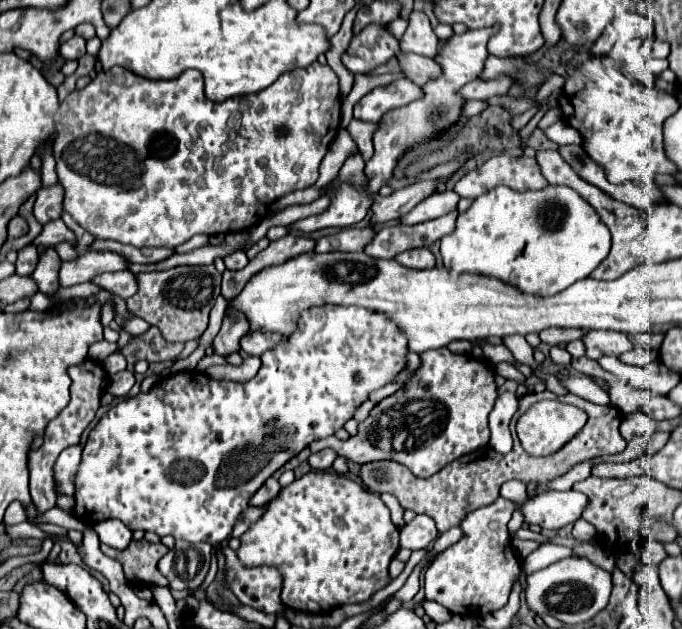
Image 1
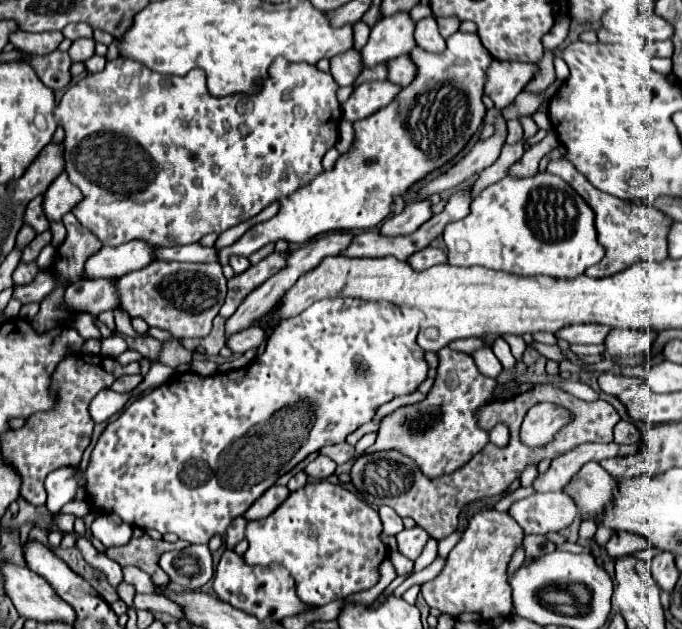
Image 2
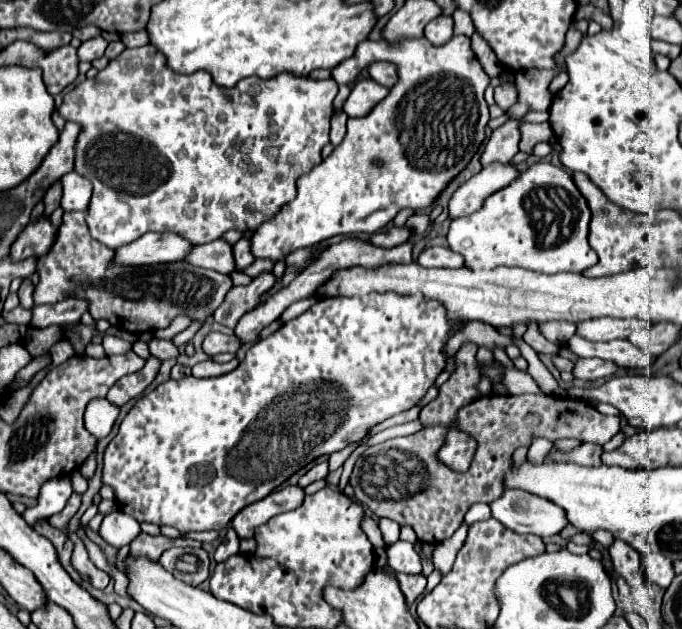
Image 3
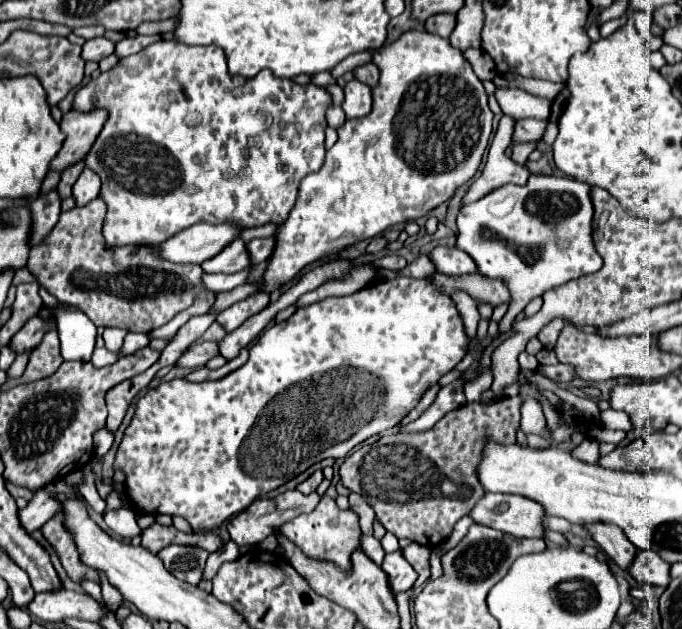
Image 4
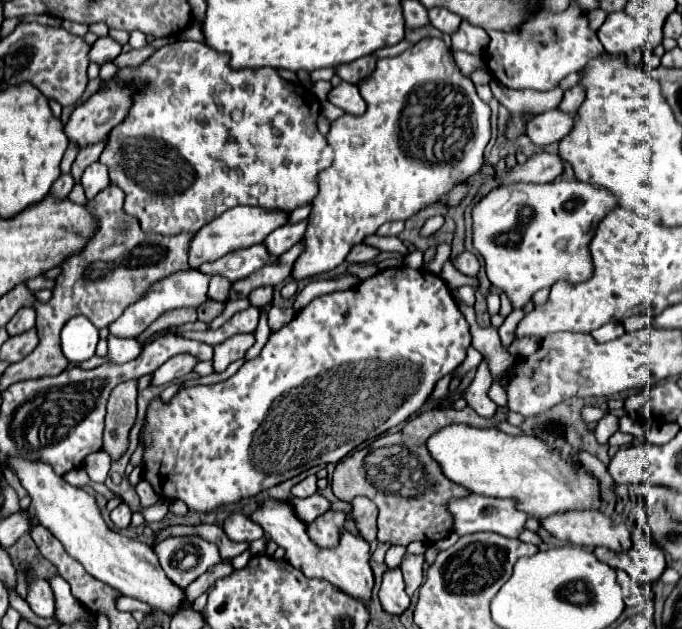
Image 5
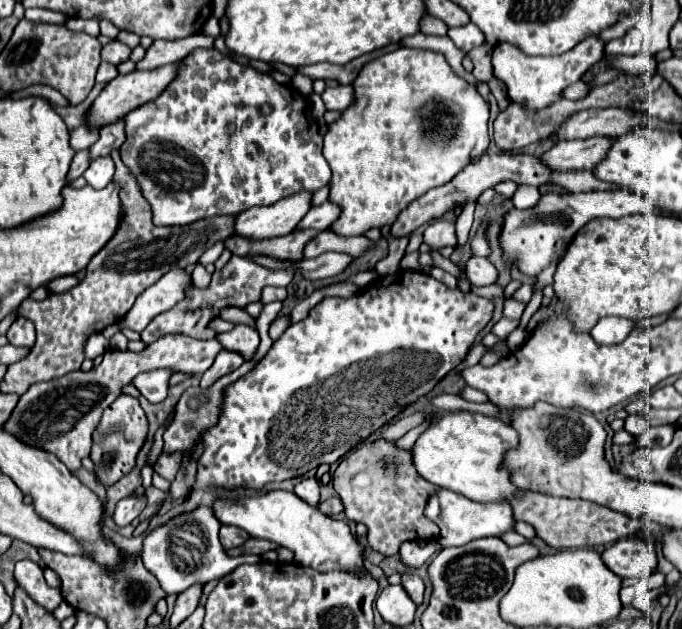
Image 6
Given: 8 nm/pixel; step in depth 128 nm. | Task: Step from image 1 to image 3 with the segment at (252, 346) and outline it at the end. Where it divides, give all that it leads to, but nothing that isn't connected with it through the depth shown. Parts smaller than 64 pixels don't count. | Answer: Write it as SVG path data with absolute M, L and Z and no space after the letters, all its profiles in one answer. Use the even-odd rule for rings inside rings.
M210 332L204 342L202 342L202 350L208 356L216 356L222 352L238 352L240 350L240 340L236 340L236 336L226 336L220 332Z

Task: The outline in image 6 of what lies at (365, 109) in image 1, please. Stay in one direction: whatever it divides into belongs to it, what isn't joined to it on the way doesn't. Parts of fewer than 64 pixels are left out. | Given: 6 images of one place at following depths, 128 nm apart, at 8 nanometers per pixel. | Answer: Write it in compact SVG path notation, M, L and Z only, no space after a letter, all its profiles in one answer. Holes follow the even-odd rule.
M352 86L326 88L324 94L322 94L322 100L324 100L326 110L340 110L340 112L352 104L352 98L354 98Z

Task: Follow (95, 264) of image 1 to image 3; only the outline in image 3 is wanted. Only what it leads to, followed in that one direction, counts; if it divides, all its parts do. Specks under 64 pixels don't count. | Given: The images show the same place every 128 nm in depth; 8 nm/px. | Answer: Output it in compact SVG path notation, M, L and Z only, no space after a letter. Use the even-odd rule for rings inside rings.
M148 232L136 242L130 242L126 246L120 246L116 250L116 264L164 264L164 262L180 262L186 260L186 252L190 252L194 244L190 240L184 240L180 234L160 234L160 232Z

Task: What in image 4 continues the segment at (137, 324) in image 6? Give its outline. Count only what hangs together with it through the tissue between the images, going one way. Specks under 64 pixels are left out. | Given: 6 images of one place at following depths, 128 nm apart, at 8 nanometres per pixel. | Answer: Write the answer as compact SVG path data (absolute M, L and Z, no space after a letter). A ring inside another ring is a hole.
M250 268L236 272L236 274L204 274L202 284L204 284L204 288L214 290L214 292L226 292L226 290L232 290L232 288L244 284L248 274L250 274ZM106 328L104 330L104 340L106 340L106 348L112 350L112 352L118 352L122 342L124 342L124 336L128 334L126 328Z

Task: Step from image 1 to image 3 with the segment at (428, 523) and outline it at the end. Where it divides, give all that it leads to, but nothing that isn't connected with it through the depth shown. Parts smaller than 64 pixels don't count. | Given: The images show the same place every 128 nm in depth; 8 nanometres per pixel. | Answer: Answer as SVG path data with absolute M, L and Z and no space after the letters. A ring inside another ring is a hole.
M396 542L392 546L388 546L388 566L400 574L420 574L422 572L422 564L420 564L420 556L416 554L414 546L410 542Z

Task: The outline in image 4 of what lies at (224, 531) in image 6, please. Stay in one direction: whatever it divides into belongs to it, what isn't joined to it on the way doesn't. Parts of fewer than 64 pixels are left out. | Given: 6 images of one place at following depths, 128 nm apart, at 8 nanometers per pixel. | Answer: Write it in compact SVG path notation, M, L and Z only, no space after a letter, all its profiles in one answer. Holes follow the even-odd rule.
M290 490L290 492L284 492L284 494L278 494L276 498L256 500L244 512L240 512L238 516L232 516L232 520L228 522L230 538L238 546L254 546L254 544L260 544L268 534L274 532L276 526L282 526L282 524L286 524L288 520L292 520L292 518L296 518L300 514L312 512L312 508L316 508L316 502L320 502L320 496L316 492L304 496L298 490Z

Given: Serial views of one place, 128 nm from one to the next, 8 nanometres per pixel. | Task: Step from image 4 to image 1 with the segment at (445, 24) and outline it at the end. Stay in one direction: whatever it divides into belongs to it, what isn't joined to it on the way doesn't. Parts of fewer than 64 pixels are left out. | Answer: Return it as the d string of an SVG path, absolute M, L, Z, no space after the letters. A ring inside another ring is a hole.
M412 12L408 30L400 40L402 52L416 52L428 58L434 58L438 52L438 38L430 26L430 20L424 12Z

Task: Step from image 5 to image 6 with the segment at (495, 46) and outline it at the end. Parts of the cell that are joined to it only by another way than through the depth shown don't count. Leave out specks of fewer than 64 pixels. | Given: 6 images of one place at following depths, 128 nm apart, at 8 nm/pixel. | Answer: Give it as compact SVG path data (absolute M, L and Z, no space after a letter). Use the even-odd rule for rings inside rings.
M594 36L582 40L576 48L558 56L528 56L512 44L498 44L492 54L492 66L494 76L508 86L510 100L518 102L528 112L536 112L560 100L562 92L570 84L578 82L592 64L602 60L602 56L604 56L604 44L600 42L600 38Z

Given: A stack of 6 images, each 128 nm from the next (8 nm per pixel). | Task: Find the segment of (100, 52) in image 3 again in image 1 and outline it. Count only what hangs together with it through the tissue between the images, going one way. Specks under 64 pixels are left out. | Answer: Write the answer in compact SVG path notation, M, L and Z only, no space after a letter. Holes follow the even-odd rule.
M80 36L70 38L68 42L64 42L64 44L60 46L60 54L62 54L64 58L68 58L68 60L78 60L80 56L86 54L86 40L80 38Z

